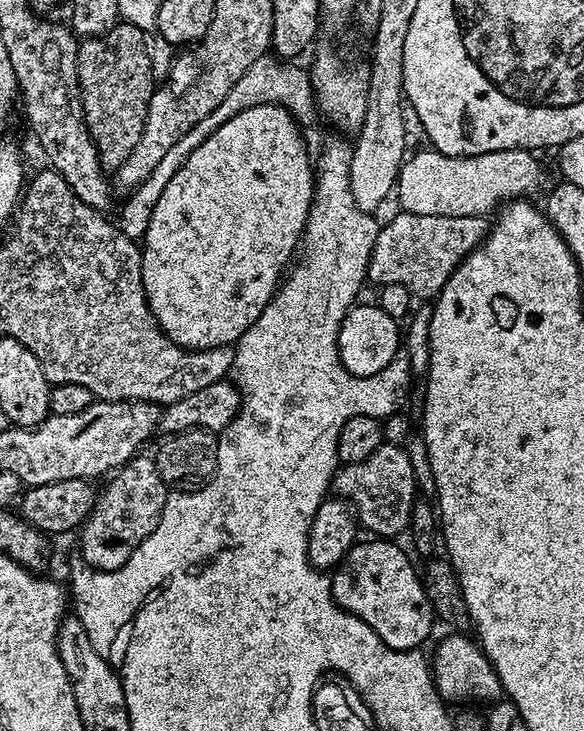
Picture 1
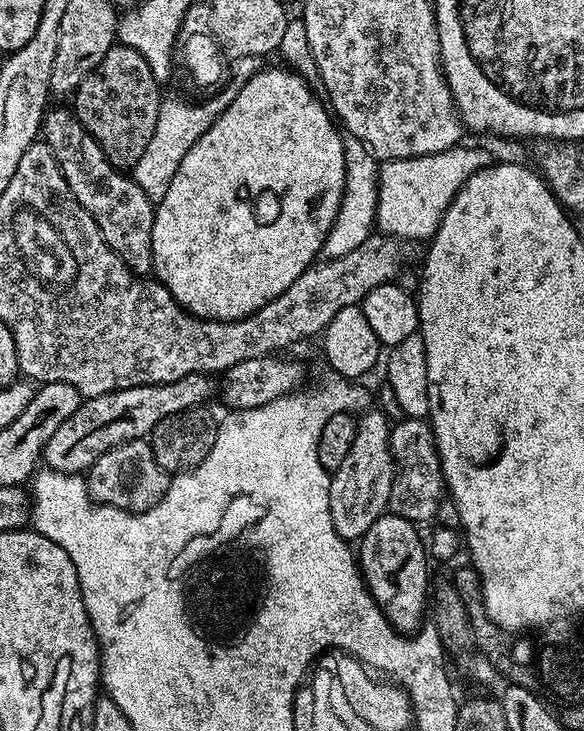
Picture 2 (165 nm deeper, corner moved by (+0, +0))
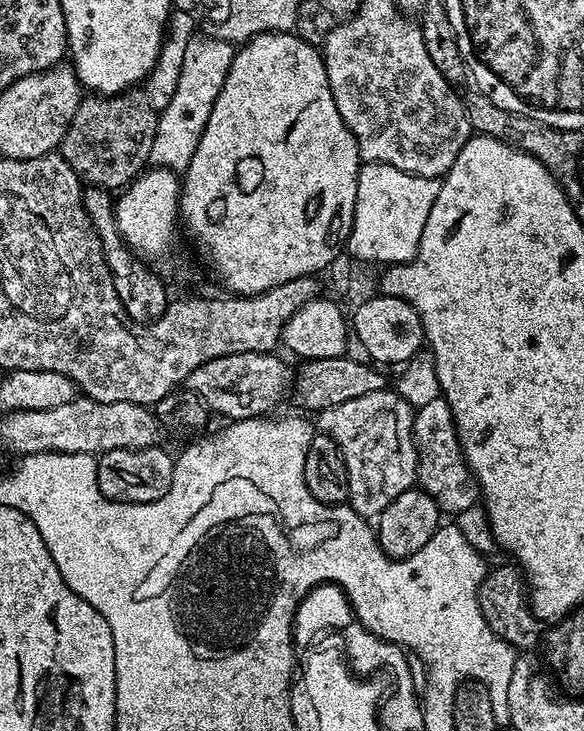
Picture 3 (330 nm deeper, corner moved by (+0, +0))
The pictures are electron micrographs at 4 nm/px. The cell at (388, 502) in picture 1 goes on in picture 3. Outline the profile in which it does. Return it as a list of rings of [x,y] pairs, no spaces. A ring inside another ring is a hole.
[[[443,396],[434,398],[426,406],[415,409],[412,417],[412,433],[416,443],[416,484],[440,507],[441,513],[468,512],[477,507],[481,499],[480,484],[464,457],[460,439],[456,433],[454,414]]]

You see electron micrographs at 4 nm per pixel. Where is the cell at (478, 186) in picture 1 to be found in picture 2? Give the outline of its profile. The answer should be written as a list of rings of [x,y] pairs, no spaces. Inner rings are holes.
[[[457,146],[450,150],[442,150],[438,154],[426,154],[418,158],[383,161],[379,165],[376,177],[378,182],[376,228],[383,235],[401,242],[431,241],[458,190],[474,173],[493,163],[492,153],[487,152],[483,146],[464,147]]]

